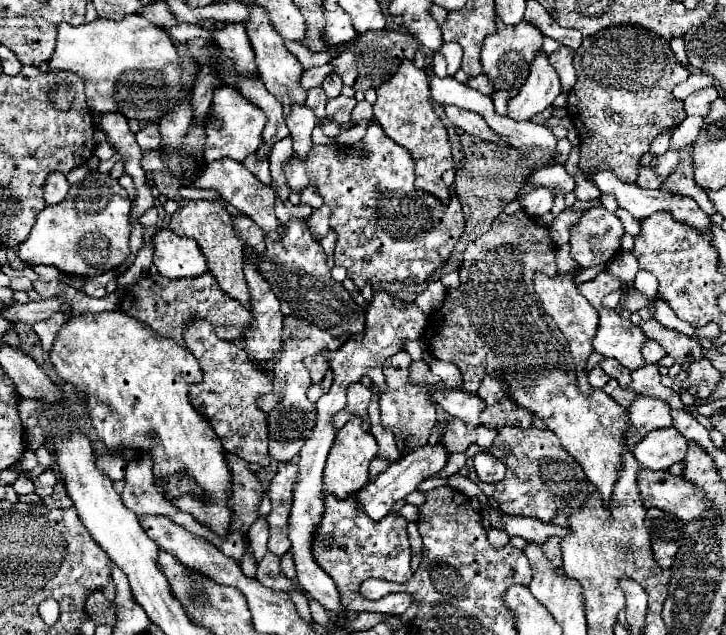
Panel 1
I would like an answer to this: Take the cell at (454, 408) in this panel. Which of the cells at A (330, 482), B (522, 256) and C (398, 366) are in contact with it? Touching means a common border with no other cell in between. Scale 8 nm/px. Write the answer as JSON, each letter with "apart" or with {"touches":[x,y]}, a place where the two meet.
{"A":"apart","B":{"touches":[469,391]},"C":{"touches":[432,399]}}

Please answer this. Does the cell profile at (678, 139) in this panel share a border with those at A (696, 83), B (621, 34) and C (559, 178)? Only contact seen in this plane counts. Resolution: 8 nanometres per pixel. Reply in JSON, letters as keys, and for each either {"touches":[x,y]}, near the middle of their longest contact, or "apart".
{"A":"apart","B":{"touches":[678,124]},"C":"apart"}

